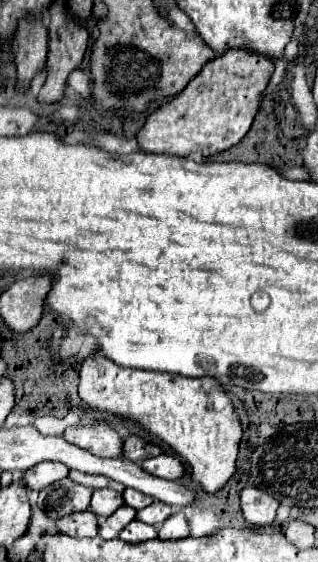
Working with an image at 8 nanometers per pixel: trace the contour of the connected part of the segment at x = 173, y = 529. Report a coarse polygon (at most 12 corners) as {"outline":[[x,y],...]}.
{"outline":[[172,513],[158,529],[158,539],[184,539],[190,527],[184,513]]}

